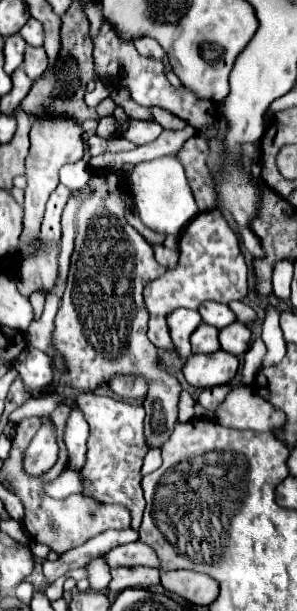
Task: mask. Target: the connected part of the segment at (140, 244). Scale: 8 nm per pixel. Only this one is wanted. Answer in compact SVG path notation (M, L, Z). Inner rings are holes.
M96 171L90 185L94 187L94 195L78 211L78 235L68 285L52 331L52 347L62 355L66 373L62 375L52 359L52 387L94 391L114 375L142 375L148 383L144 399L146 443L148 447L162 447L178 421L178 395L182 387L164 369L158 349L146 337L150 315L142 299L142 289L148 281L160 277L166 267L154 259L150 243L124 219L126 181L112 171Z

